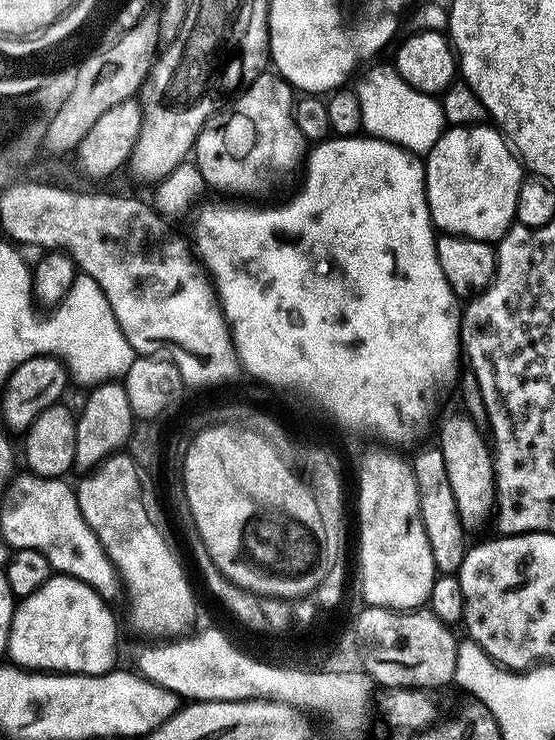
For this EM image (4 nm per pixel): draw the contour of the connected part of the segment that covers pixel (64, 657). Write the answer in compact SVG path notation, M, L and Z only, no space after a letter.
M54 574L34 594L23 597L16 605L12 616L7 659L23 669L39 670L45 673L80 673L82 675L106 674L116 664L116 620L108 610L105 597L72 576Z

